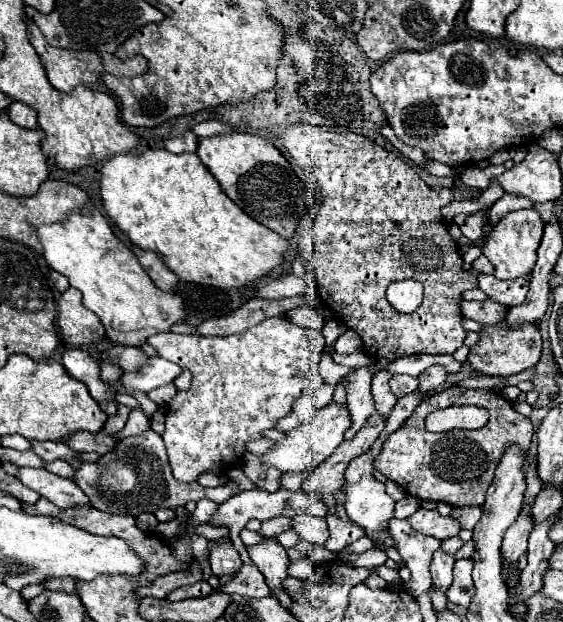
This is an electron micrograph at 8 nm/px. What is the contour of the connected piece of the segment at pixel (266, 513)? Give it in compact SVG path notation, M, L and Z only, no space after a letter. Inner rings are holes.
M256 488L256 490L240 492L240 494L236 494L236 496L228 498L224 504L218 506L216 514L210 518L208 524L212 524L212 526L228 526L230 536L232 536L232 540L234 540L234 548L239 552L243 564L249 564L252 563L252 561L248 556L247 549L242 540L238 538L238 532L246 526L246 522L252 520L252 518L256 518L256 520L260 520L260 522L270 520L270 518L276 518L276 516L292 518L292 516L298 516L298 514L310 514L310 516L324 518L324 516L328 514L328 506L326 506L324 500L312 496L312 494L304 492L304 490L296 490L296 492L292 492L292 490L284 490L284 488L280 488L280 490L276 490L276 492L266 492L266 490Z

